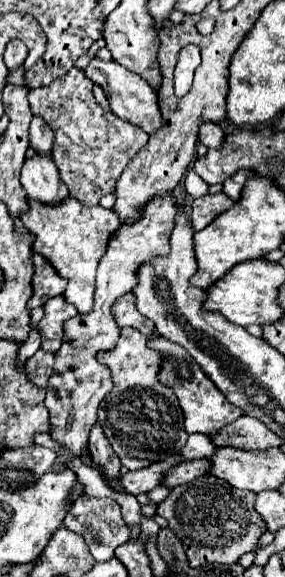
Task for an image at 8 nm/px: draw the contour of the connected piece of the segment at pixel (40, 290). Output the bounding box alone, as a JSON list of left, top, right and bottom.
[27,254,67,310]

